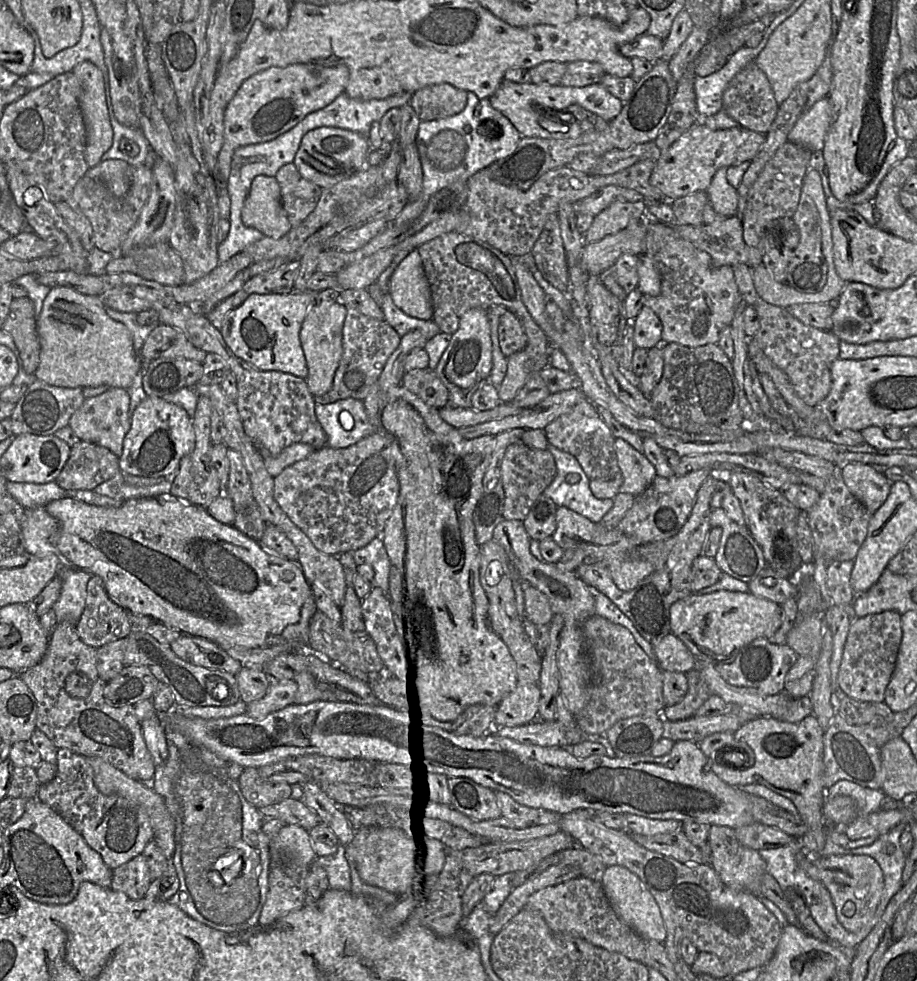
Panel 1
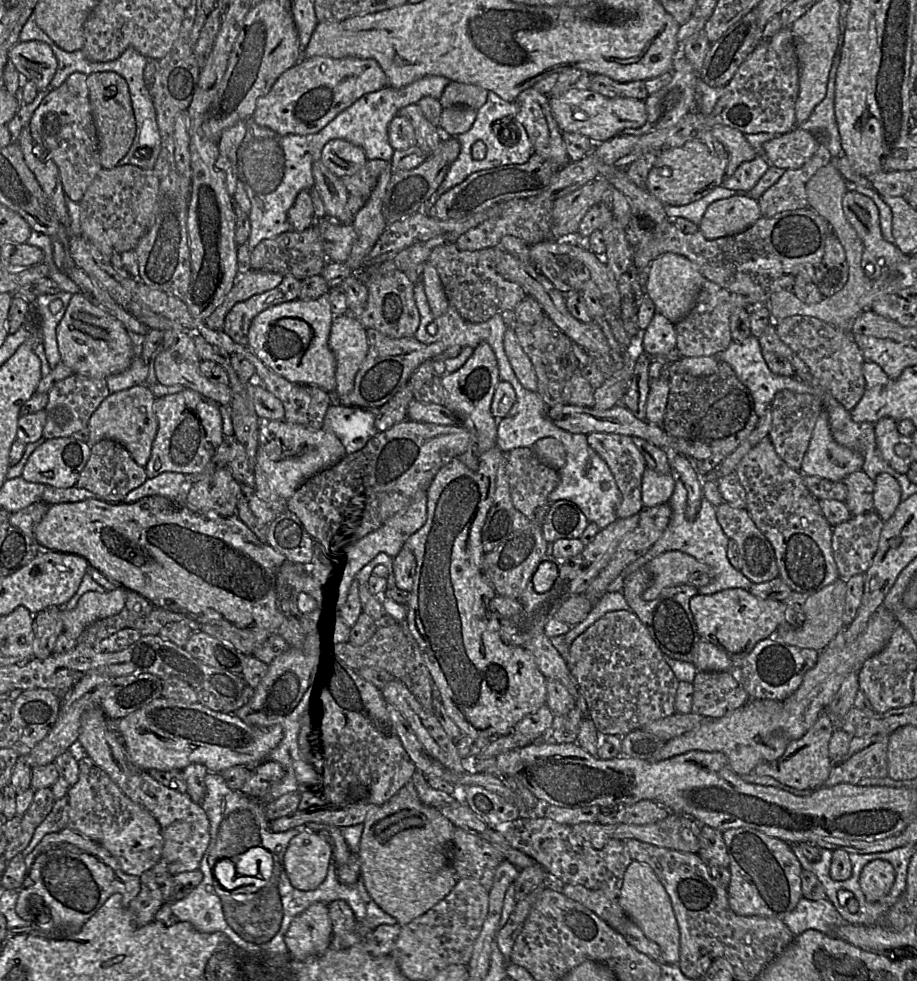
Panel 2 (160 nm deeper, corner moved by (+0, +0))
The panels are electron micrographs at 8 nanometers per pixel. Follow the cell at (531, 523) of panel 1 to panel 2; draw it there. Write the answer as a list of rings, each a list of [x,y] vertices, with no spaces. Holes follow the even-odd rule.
[[[559,500],[549,503],[541,526],[545,540],[553,543],[562,538],[580,538],[589,524],[590,521],[574,502]]]

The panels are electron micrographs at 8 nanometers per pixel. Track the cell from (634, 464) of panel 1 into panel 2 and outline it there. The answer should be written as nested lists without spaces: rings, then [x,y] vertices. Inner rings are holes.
[[[647,468],[642,477],[642,502],[645,508],[669,503],[674,493],[672,474],[661,474]]]

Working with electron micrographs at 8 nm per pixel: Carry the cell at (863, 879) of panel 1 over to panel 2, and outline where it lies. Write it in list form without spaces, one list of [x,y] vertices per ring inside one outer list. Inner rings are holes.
[[[873,860],[862,869],[859,883],[865,899],[875,903],[888,895],[894,880],[894,868],[887,861]]]

